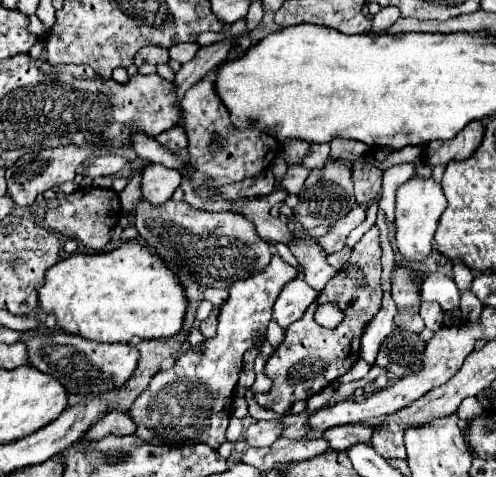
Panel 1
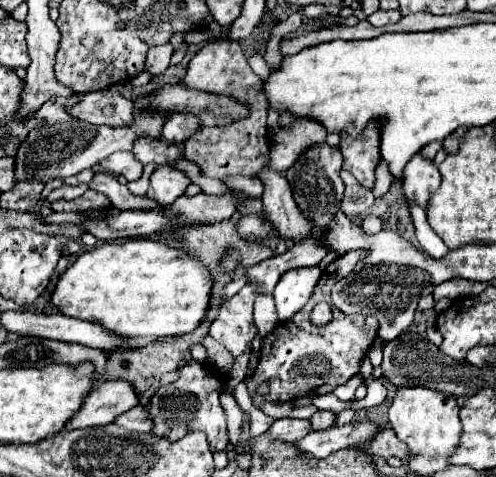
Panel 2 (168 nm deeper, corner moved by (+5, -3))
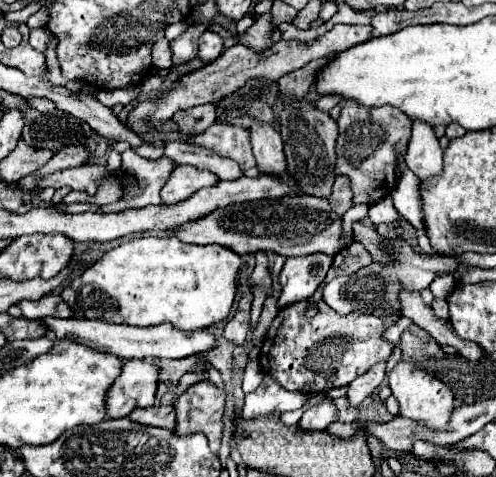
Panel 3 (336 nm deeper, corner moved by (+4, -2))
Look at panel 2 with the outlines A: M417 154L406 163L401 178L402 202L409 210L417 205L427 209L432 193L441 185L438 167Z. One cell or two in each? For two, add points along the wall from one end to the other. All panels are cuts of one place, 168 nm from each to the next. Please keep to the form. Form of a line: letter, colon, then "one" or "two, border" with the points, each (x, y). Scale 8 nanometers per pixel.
A: one

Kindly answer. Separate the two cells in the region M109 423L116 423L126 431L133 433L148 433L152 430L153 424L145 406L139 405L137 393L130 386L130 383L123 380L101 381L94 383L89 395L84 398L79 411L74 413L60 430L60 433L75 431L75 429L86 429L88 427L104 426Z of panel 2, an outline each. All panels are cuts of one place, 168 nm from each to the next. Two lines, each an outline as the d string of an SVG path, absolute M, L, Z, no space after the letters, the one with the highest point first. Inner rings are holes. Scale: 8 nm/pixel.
M103 380L94 383L79 411L66 422L60 433L113 423L118 415L129 411L137 404L139 404L137 393L126 381Z
M139 404L129 409L129 411L118 415L113 423L133 433L148 433L153 427L147 409L145 409L145 406Z

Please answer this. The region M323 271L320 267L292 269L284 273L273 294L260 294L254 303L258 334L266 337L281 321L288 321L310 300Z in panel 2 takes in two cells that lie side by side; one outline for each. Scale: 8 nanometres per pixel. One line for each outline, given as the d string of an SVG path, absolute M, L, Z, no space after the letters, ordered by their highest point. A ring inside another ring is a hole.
M308 267L282 275L273 292L278 322L288 321L307 305L322 273L320 267Z
M260 294L254 303L253 314L258 334L266 337L279 323L273 294Z

